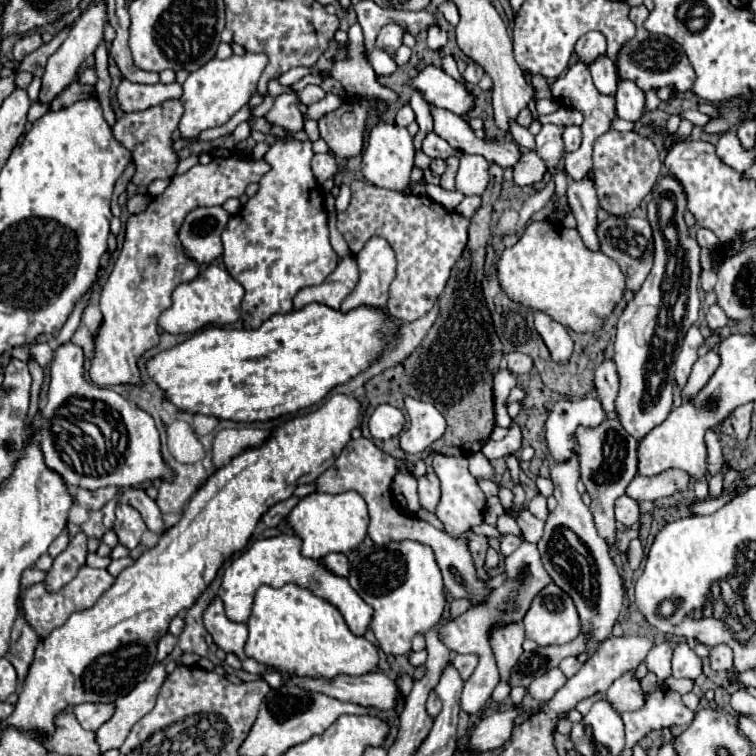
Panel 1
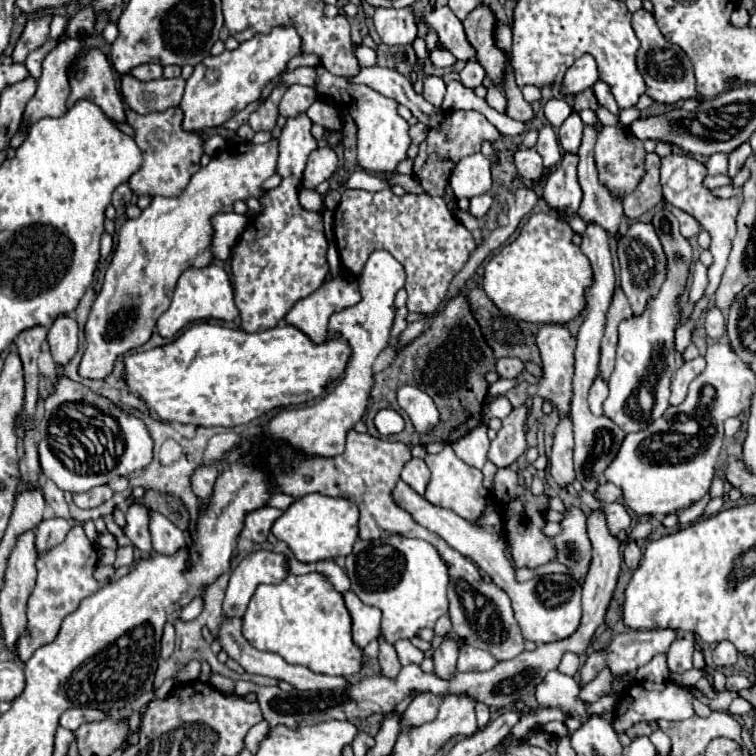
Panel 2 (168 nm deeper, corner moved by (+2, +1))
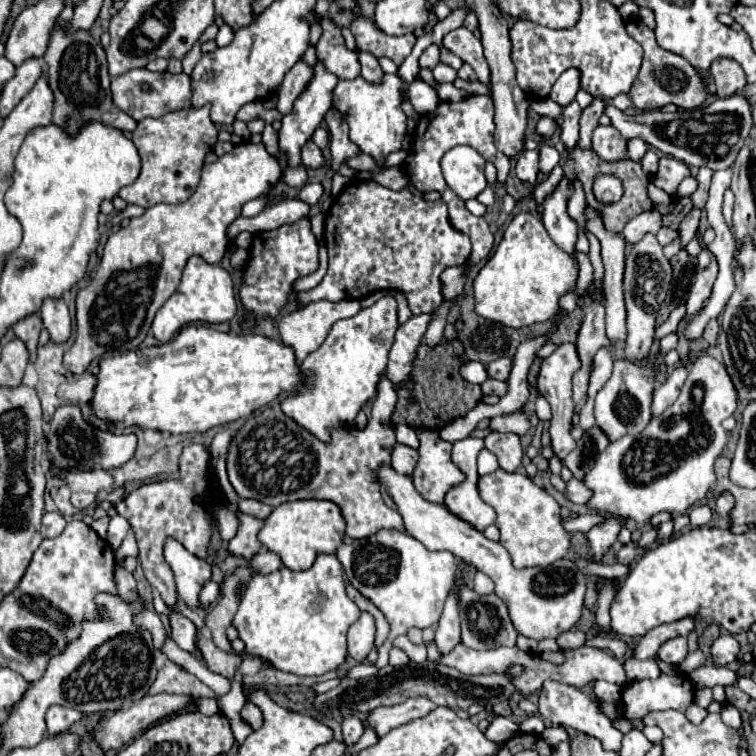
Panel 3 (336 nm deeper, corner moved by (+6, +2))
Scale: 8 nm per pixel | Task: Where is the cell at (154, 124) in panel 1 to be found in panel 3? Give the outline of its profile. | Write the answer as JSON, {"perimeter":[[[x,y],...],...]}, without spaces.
{"perimeter":[[[206,104],[202,108],[184,108],[178,112],[170,112],[158,120],[140,120],[136,130],[132,132],[132,142],[142,158],[142,172],[138,180],[122,188],[118,196],[124,202],[142,208],[150,208],[160,202],[180,204],[186,202],[196,190],[204,158],[218,142],[218,130],[210,120],[210,106]]]}

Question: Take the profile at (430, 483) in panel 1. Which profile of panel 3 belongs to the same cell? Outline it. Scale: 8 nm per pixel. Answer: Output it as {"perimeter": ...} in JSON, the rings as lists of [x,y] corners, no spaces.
{"perimeter":[[[394,444],[394,450],[392,450],[392,468],[398,472],[398,474],[412,474],[414,466],[418,462],[418,452],[410,446],[404,446],[404,444]]]}

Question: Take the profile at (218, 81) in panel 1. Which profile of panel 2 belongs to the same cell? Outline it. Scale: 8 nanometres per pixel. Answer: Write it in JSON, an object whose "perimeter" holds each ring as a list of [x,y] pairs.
{"perimeter":[[[274,27],[270,35],[254,35],[250,41],[240,43],[234,51],[224,51],[218,57],[204,57],[190,79],[180,103],[184,111],[184,131],[196,131],[204,127],[220,127],[234,113],[244,109],[248,103],[258,101],[262,87],[286,69],[286,61],[300,53],[300,37],[294,27]]]}

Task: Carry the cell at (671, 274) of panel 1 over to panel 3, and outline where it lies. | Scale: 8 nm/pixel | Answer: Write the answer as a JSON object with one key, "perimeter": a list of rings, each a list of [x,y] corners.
{"perimeter":[[[618,358],[614,362],[614,370],[610,380],[604,384],[604,388],[596,396],[596,406],[594,406],[594,416],[598,428],[604,430],[610,442],[626,436],[626,434],[640,434],[646,424],[650,422],[650,404],[652,404],[652,392],[656,386],[656,370],[650,358],[646,358],[646,366],[636,366],[628,362],[626,358]]]}

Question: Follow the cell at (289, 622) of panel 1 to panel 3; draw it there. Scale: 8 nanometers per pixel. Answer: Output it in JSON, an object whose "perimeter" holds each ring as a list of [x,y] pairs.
{"perimeter":[[[320,554],[312,568],[302,572],[280,568],[270,574],[254,574],[234,616],[234,626],[246,644],[246,654],[266,658],[282,672],[322,676],[346,660],[346,632],[360,614],[346,594],[340,560],[334,554]]]}

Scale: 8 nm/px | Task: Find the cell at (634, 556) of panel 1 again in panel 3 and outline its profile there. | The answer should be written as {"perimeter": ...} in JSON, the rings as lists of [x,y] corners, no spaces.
{"perimeter":[[[624,544],[624,546],[620,548],[620,552],[618,552],[618,562],[630,566],[630,564],[634,562],[636,555],[637,551],[636,548],[634,548],[634,544]]]}

